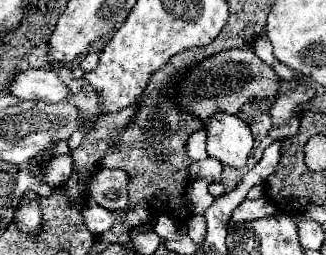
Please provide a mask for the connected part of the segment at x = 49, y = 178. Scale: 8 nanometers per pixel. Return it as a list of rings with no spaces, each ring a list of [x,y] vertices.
[[[52,155],[50,159],[44,159],[40,163],[40,175],[44,177],[44,183],[50,187],[62,185],[72,173],[72,159],[68,155]]]

